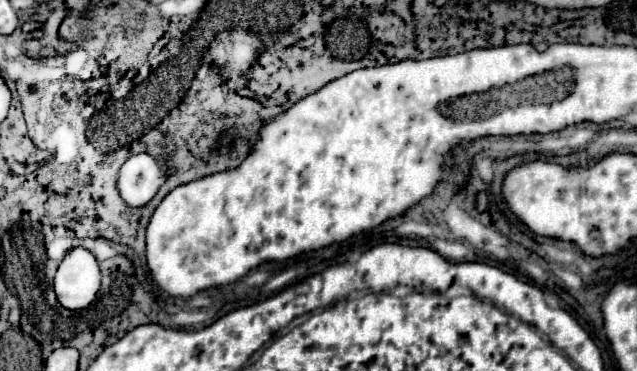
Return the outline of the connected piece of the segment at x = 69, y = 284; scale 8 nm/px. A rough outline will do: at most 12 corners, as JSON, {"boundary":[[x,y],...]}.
{"boundary":[[74,247],[54,277],[62,307],[84,309],[100,289],[96,257]]}

